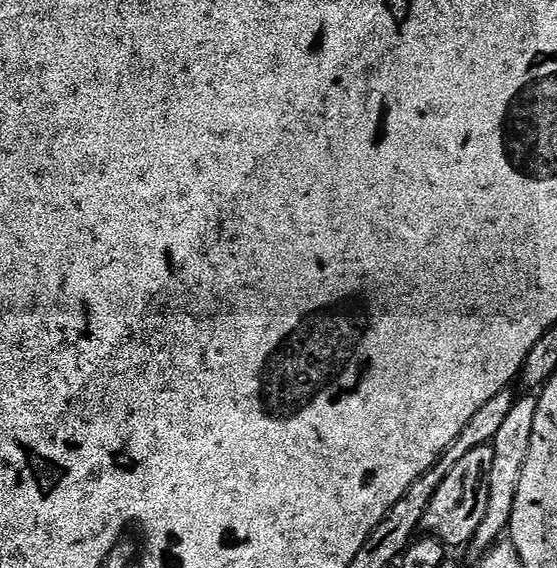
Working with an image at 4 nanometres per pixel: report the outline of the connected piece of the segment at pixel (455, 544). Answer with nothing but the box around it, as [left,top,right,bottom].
[421,445,492,549]

